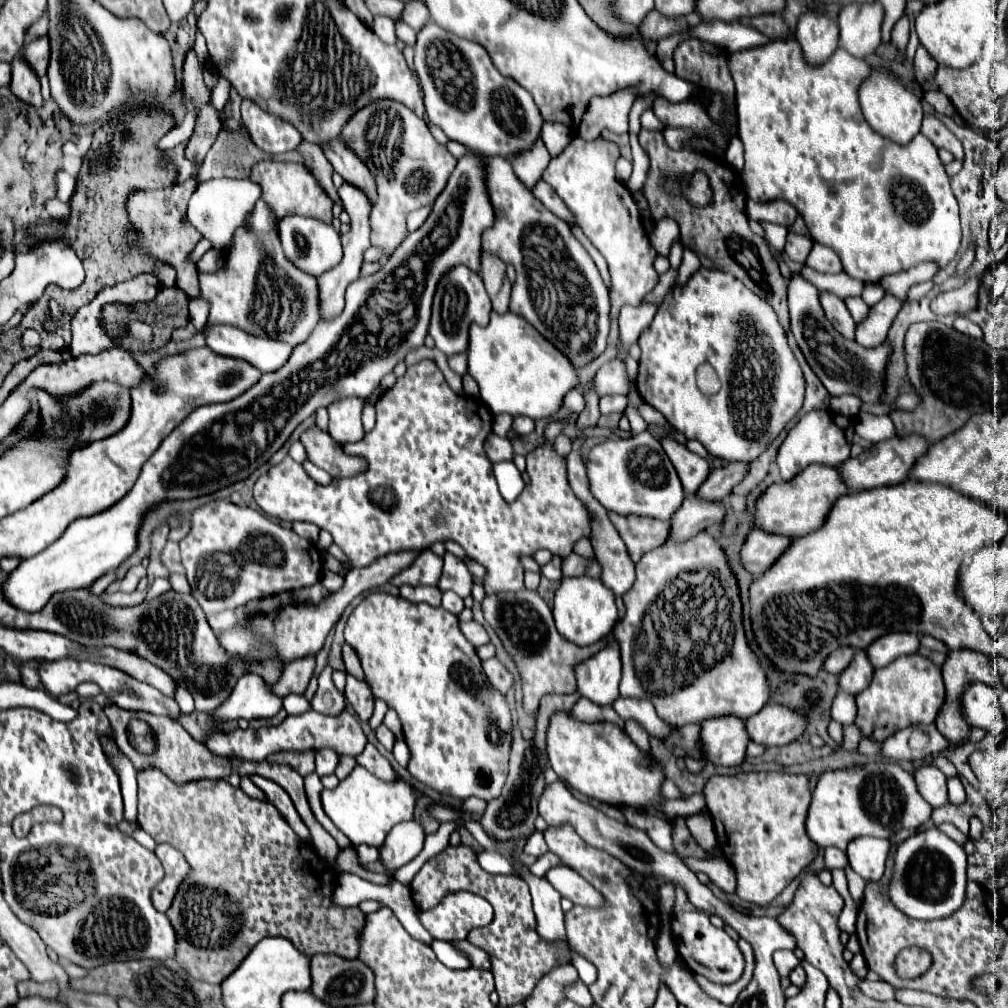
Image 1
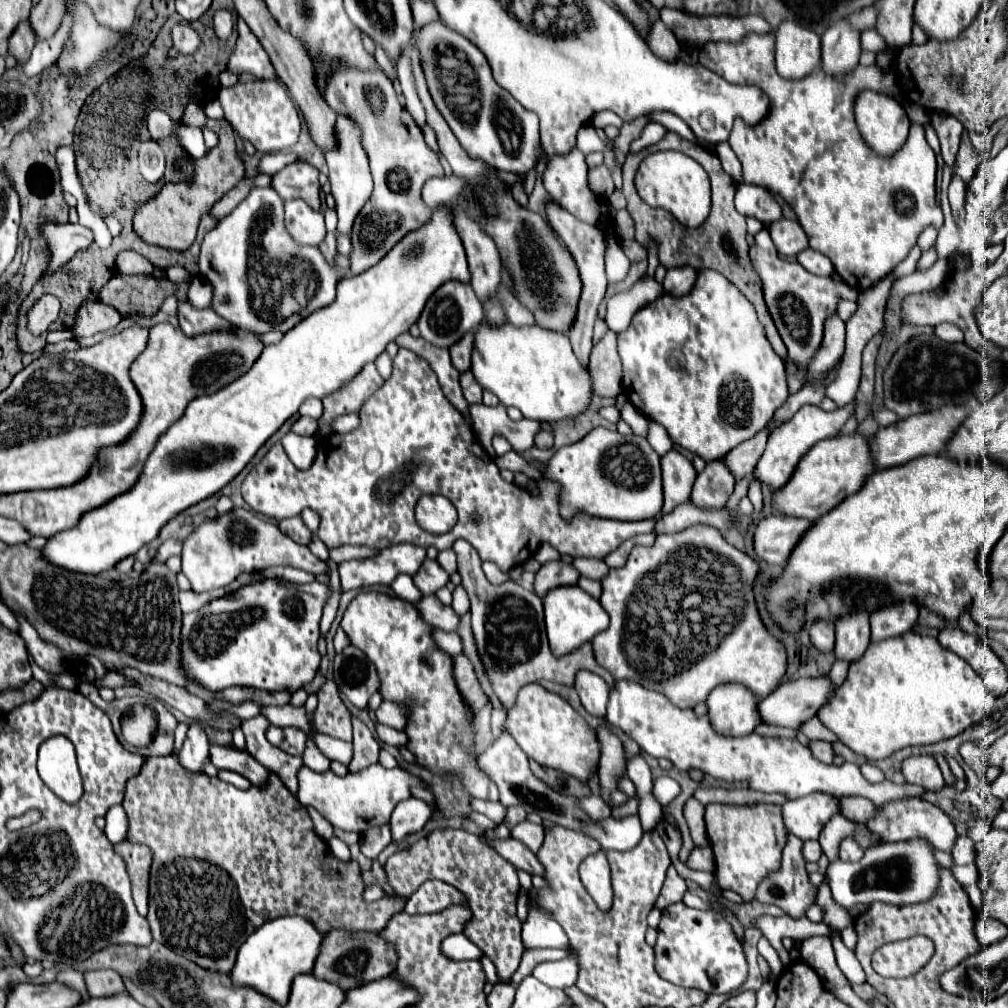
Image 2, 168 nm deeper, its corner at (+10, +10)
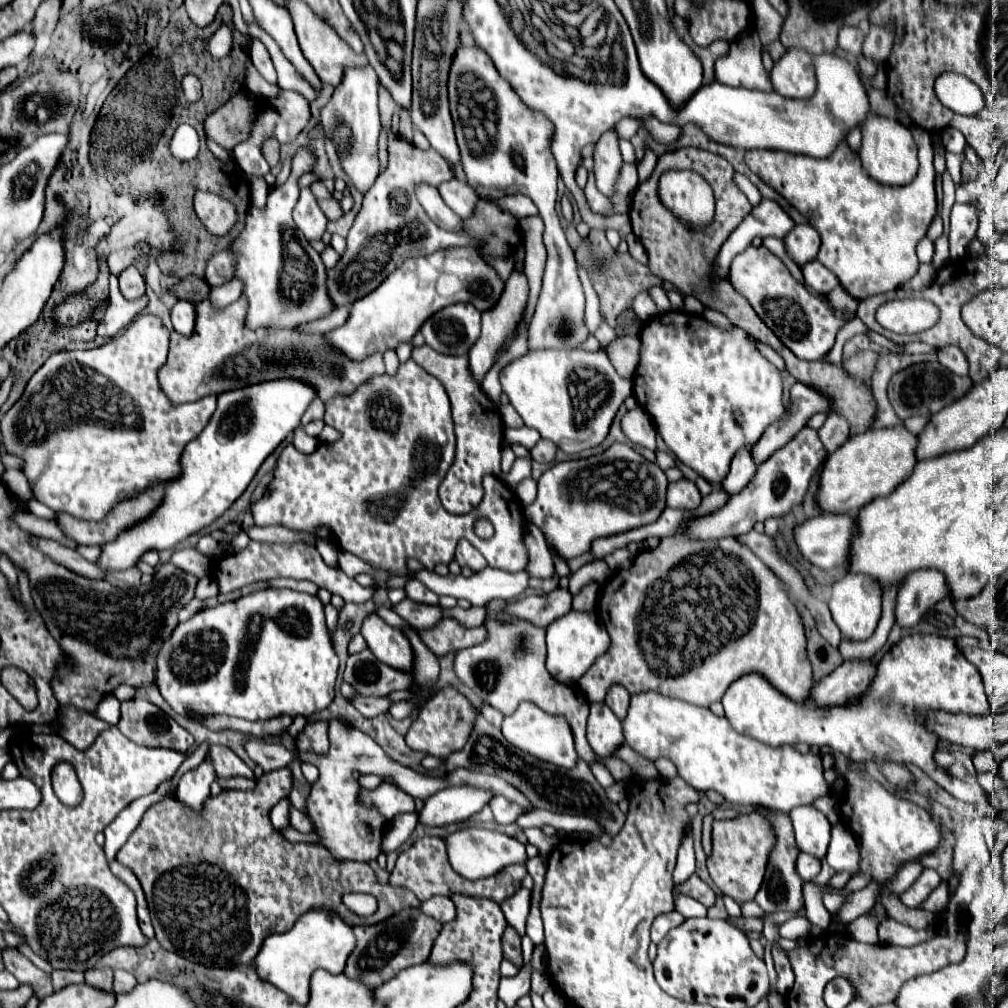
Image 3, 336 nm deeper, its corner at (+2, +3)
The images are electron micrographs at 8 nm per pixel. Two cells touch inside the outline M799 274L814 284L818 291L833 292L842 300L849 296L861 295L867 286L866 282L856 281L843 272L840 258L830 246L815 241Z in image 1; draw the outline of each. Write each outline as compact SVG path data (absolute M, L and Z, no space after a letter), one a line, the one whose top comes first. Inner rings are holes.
M813 241L813 246L810 249L810 255L805 265L810 266L810 268L817 272L831 275L838 275L843 271L838 254L830 246L815 241Z
M804 265L799 272L808 282L814 284L818 291L827 290L836 294L845 300L849 296L859 296L863 292L867 283L864 281L856 281L843 271L838 275L828 273L820 273L813 270L808 265Z

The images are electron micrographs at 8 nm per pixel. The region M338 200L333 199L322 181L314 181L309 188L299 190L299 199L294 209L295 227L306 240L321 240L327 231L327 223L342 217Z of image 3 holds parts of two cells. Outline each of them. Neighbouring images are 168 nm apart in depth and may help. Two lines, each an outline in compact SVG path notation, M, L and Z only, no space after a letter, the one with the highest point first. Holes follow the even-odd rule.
M314 181L310 185L310 190L313 193L318 206L324 213L324 216L327 217L329 221L336 221L342 217L342 209L338 200L333 199L331 193L326 189L322 181Z
M310 188L299 190L299 199L294 209L295 227L305 235L306 240L321 240L327 231L328 219L318 206Z

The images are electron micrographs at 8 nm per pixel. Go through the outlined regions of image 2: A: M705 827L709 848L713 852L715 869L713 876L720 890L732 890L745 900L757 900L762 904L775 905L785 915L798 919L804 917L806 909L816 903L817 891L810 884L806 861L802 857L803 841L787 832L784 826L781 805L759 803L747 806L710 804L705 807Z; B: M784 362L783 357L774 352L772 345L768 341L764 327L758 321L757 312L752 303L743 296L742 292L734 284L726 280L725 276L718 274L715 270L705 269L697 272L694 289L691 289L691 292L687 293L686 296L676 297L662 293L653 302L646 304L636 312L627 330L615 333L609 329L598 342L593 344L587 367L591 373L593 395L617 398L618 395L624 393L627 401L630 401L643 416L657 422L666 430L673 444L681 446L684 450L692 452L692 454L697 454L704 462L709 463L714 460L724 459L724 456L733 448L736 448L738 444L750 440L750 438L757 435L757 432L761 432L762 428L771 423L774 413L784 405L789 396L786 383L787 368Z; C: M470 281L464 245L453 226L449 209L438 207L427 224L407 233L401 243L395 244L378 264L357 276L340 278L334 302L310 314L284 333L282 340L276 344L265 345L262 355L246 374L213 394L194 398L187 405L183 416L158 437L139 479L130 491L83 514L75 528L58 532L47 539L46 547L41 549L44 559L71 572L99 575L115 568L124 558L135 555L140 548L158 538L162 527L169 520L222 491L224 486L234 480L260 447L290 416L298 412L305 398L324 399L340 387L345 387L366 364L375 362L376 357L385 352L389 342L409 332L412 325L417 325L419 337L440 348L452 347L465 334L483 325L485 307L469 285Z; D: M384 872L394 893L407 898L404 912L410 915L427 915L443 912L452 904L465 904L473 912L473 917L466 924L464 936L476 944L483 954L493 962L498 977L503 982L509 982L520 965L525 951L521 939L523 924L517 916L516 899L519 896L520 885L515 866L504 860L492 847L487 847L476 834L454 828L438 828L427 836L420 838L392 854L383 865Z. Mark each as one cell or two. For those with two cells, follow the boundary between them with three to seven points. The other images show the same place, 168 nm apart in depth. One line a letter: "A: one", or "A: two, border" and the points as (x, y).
A: two, border (788, 832), (781, 849), (779, 866), (757, 884), (755, 898)
B: two, border (617, 333), (616, 348), (622, 364), (622, 377), (620, 381), (622, 392)
C: two, border (468, 284), (452, 279), (445, 281), (426, 300), (422, 311), (417, 317), (417, 324)
D: two, border (407, 899), (427, 879), (440, 879), (455, 887), (464, 896), (467, 904)

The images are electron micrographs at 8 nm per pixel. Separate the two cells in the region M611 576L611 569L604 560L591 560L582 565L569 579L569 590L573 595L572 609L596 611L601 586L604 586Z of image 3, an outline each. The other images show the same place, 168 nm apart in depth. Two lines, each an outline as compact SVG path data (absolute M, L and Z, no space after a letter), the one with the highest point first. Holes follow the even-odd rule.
M591 560L573 573L569 579L569 590L574 596L588 583L594 582L604 586L611 579L611 576L612 572L606 561Z
M594 582L584 585L579 593L573 596L572 609L577 609L578 611L596 611L599 594L601 594L601 585Z

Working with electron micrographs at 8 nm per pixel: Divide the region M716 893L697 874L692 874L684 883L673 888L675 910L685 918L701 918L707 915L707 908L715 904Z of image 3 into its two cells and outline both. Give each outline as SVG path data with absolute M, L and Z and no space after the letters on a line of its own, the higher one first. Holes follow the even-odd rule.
M692 874L684 883L674 886L673 898L678 898L680 895L693 897L707 908L715 904L717 897L710 885L705 883L697 874Z
M685 895L675 898L675 910L685 918L701 918L707 915L707 907L703 903Z

